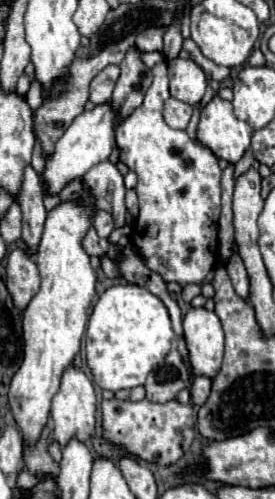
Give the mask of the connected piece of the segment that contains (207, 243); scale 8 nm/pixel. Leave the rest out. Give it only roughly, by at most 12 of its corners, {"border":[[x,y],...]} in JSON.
{"border":[[166,63],[116,133],[132,245],[166,283],[218,261],[216,155],[162,117]]}

